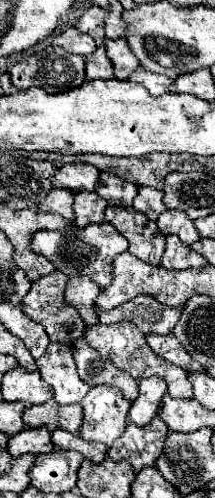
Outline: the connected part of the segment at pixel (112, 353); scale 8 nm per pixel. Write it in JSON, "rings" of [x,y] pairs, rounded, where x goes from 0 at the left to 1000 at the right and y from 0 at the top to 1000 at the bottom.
{"rings":[[[563,643],[535,651],[442,651],[423,659],[395,663],[395,683],[414,687],[423,699],[442,699],[479,719],[516,723],[535,739],[581,743],[591,751],[609,751],[628,763],[684,759],[684,755],[749,755],[777,767],[786,779],[786,795],[805,799],[898,799],[898,783],[888,783],[888,767],[870,763],[870,747],[758,719],[740,719],[684,691],[674,671],[600,643]]]}

